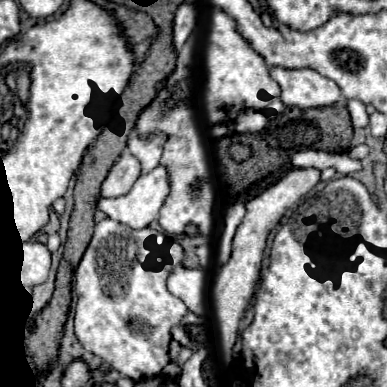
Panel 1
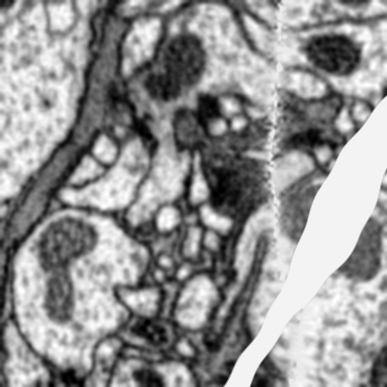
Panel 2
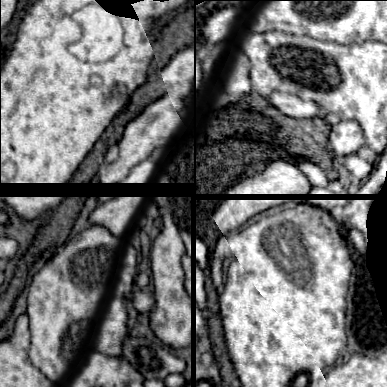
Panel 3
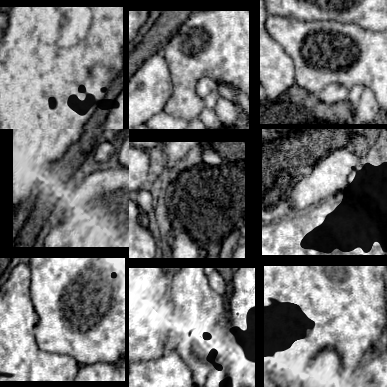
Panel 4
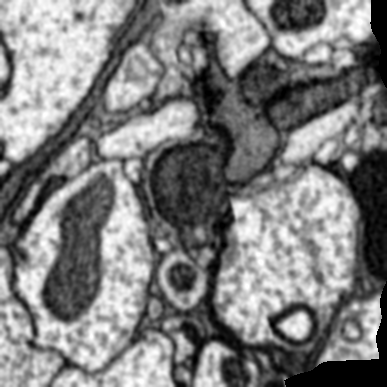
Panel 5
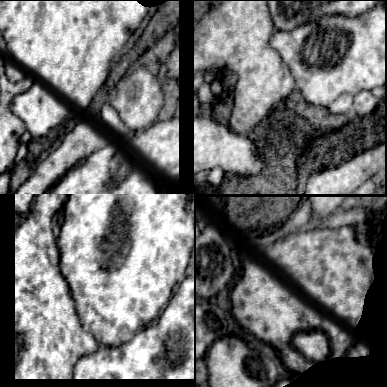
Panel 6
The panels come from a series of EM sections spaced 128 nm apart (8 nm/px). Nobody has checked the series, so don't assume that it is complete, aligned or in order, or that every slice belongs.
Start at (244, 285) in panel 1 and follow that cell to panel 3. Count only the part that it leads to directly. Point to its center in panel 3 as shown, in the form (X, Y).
(285, 181)

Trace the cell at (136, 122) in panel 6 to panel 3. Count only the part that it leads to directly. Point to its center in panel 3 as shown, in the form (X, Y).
(163, 123)

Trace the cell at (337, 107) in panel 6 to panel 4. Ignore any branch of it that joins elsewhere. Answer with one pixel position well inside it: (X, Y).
(335, 93)

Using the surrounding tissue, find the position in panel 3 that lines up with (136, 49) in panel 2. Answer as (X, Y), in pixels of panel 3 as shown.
(176, 67)

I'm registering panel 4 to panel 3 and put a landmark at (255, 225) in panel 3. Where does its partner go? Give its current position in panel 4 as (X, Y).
(297, 216)

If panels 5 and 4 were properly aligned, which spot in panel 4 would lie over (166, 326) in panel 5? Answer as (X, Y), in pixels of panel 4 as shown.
(187, 348)

